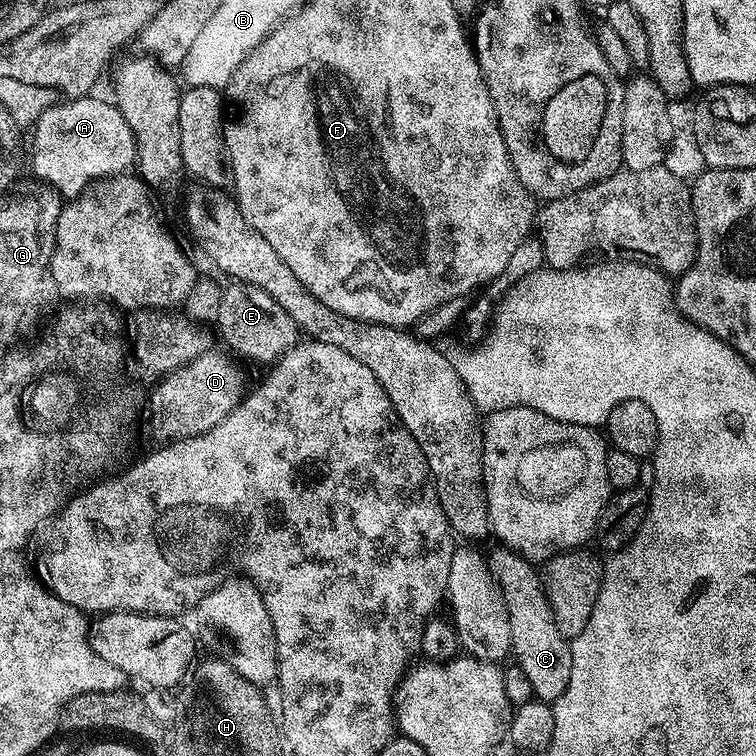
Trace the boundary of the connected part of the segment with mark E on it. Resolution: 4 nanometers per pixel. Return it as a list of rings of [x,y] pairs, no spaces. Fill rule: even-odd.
[[[232,282],[223,289],[214,328],[219,339],[224,339],[229,344],[227,347],[237,357],[246,356],[265,366],[279,360],[298,342],[298,329],[294,318],[290,318],[290,314],[286,314],[286,310],[282,310],[282,306],[278,306],[278,302],[270,298],[270,294],[266,294],[266,290],[253,284]]]

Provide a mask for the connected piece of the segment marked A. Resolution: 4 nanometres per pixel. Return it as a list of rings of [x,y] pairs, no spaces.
[[[96,94],[79,96],[77,100],[64,100],[48,104],[44,113],[34,122],[32,132],[32,172],[37,181],[49,184],[61,197],[71,198],[87,188],[93,180],[103,176],[119,176],[137,163],[136,139],[115,103],[99,100]]]

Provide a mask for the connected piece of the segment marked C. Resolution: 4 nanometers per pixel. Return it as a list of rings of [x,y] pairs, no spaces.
[[[496,546],[492,553],[487,553],[486,559],[488,569],[496,579],[496,585],[500,587],[500,593],[506,602],[512,639],[511,655],[514,657],[515,667],[526,674],[533,697],[543,704],[553,705],[558,698],[562,698],[562,694],[566,694],[566,686],[570,686],[572,645],[554,622],[554,614],[544,593],[541,573],[537,569],[535,572],[532,569],[535,567],[511,548]]]

